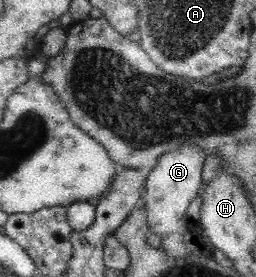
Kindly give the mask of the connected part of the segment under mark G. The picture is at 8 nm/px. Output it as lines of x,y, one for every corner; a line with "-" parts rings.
183,145
161,155
155,167
146,173
141,207
146,211
150,233
161,236
161,249
172,258
182,258
189,253
185,248
190,238
186,227
189,219
184,213
191,201
197,198
197,191
202,186
201,168
206,158
203,156
203,151
197,149
197,145

